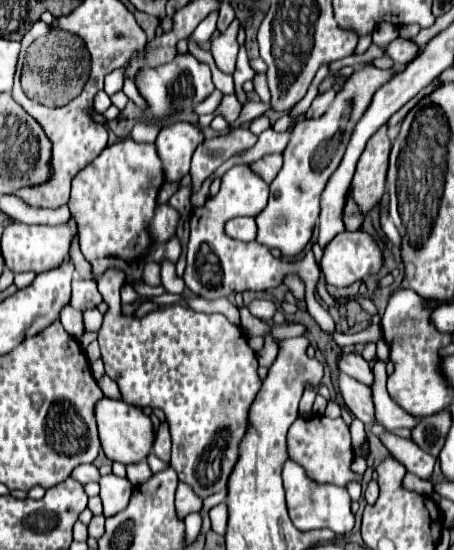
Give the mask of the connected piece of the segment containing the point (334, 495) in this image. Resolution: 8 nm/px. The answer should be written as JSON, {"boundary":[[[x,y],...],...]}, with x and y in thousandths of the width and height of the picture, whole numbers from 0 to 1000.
{"boundary":[[[632,836],[621,853],[623,884],[632,902],[632,927],[637,942],[654,964],[698,964],[698,960],[729,960],[742,971],[769,971],[778,964],[782,942],[773,935],[773,905],[760,887],[733,880],[698,880],[689,876],[670,851],[654,840]]]}

